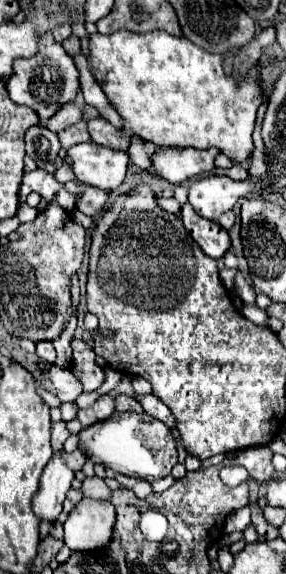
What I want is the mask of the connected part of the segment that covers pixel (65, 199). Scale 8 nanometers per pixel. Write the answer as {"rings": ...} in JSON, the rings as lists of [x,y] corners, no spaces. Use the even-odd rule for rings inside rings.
{"rings":[[[66,188],[58,190],[58,192],[54,194],[54,200],[56,200],[60,206],[68,208],[68,212],[72,212],[72,210],[74,210],[74,202],[76,202],[76,198],[74,198],[74,194],[70,194]]]}

